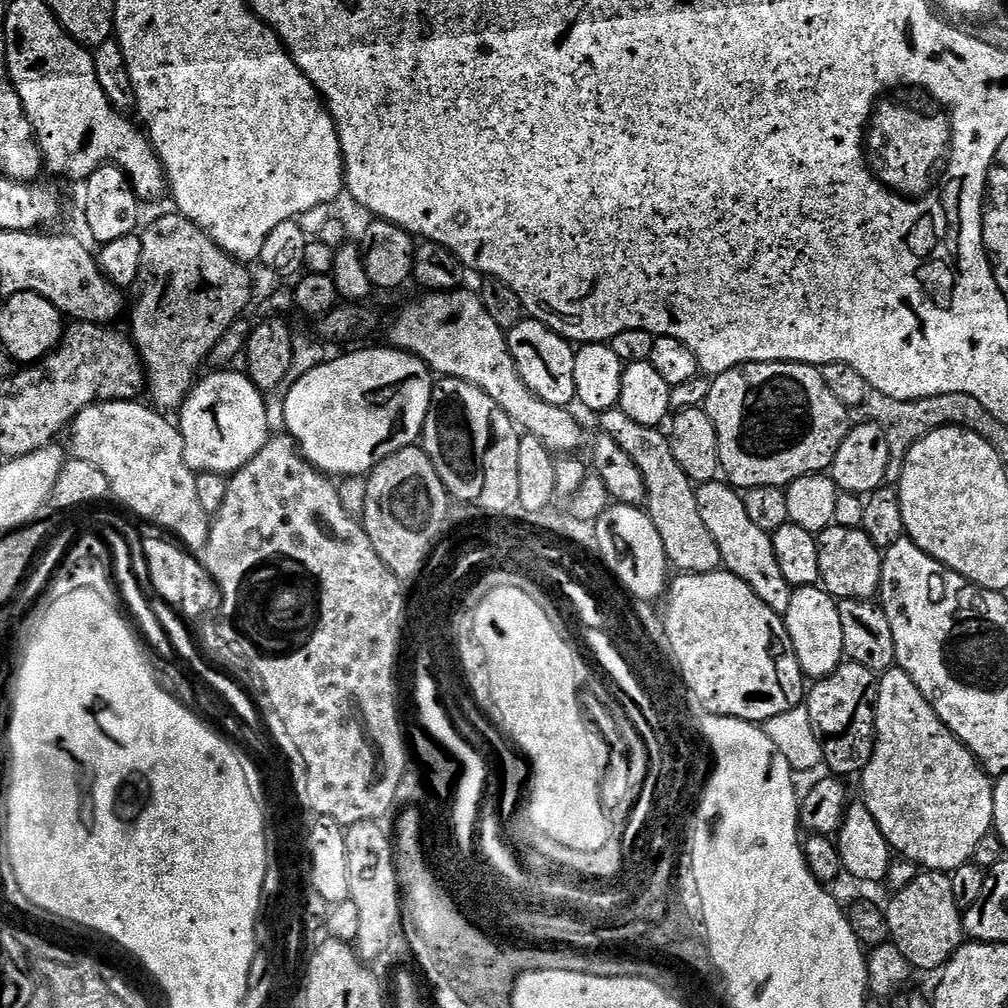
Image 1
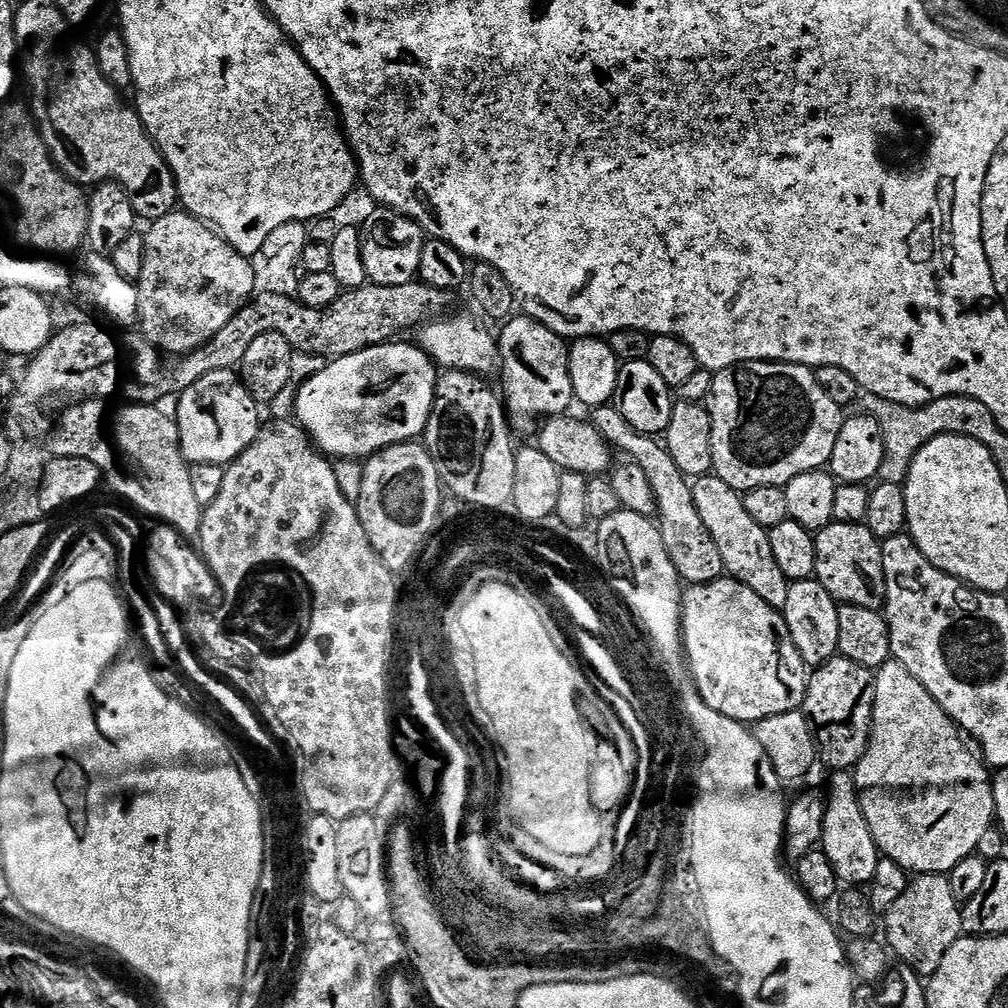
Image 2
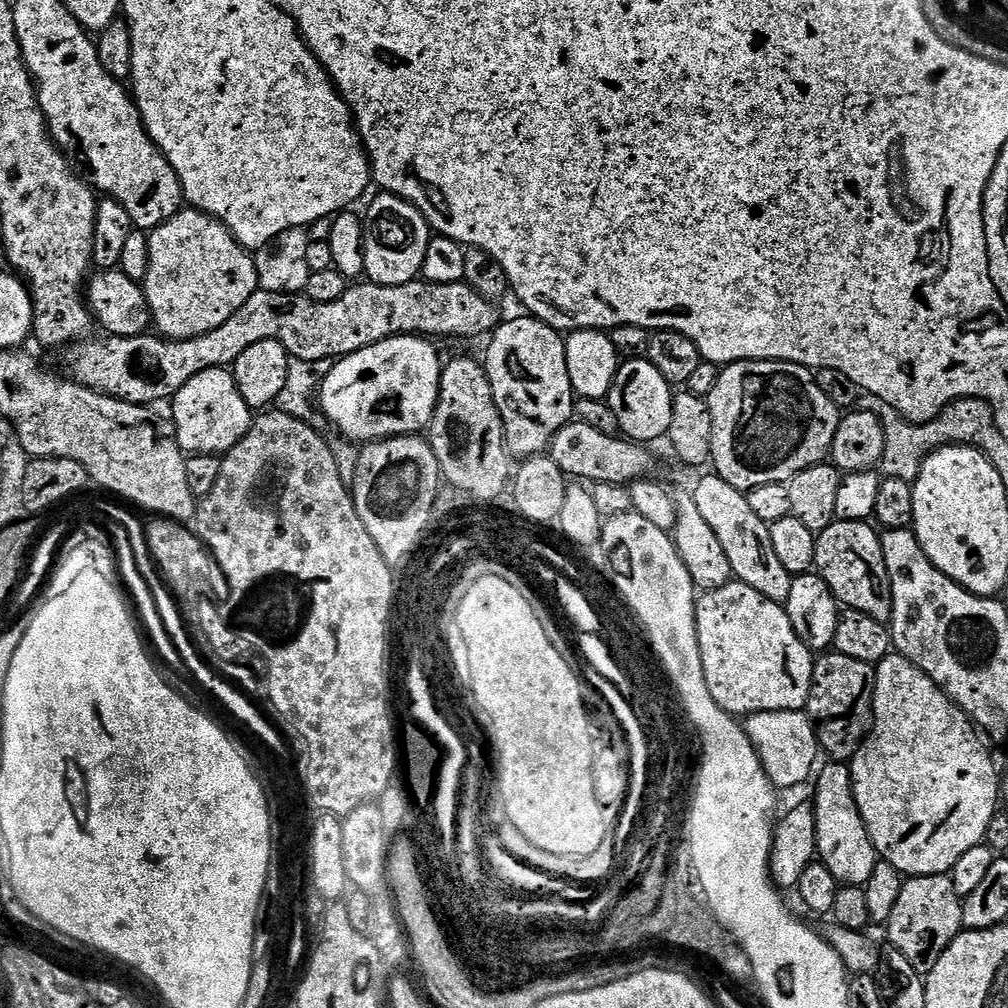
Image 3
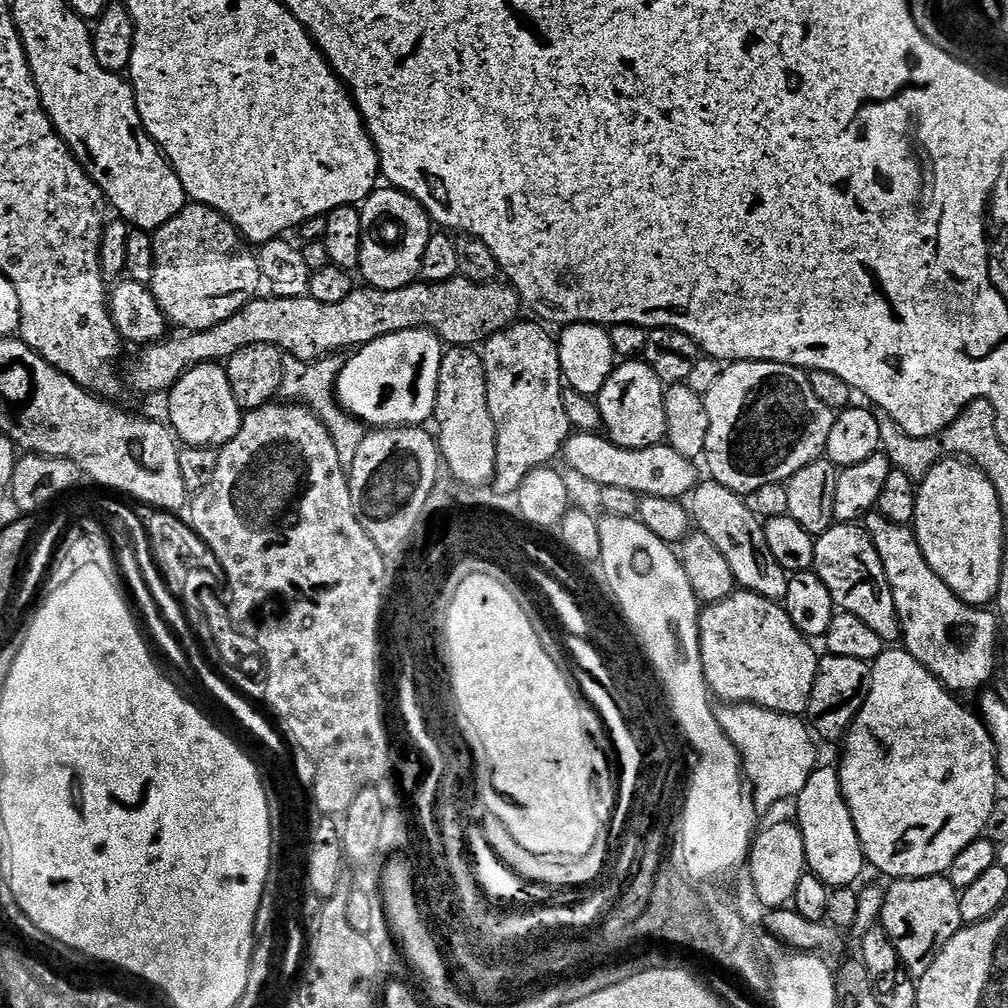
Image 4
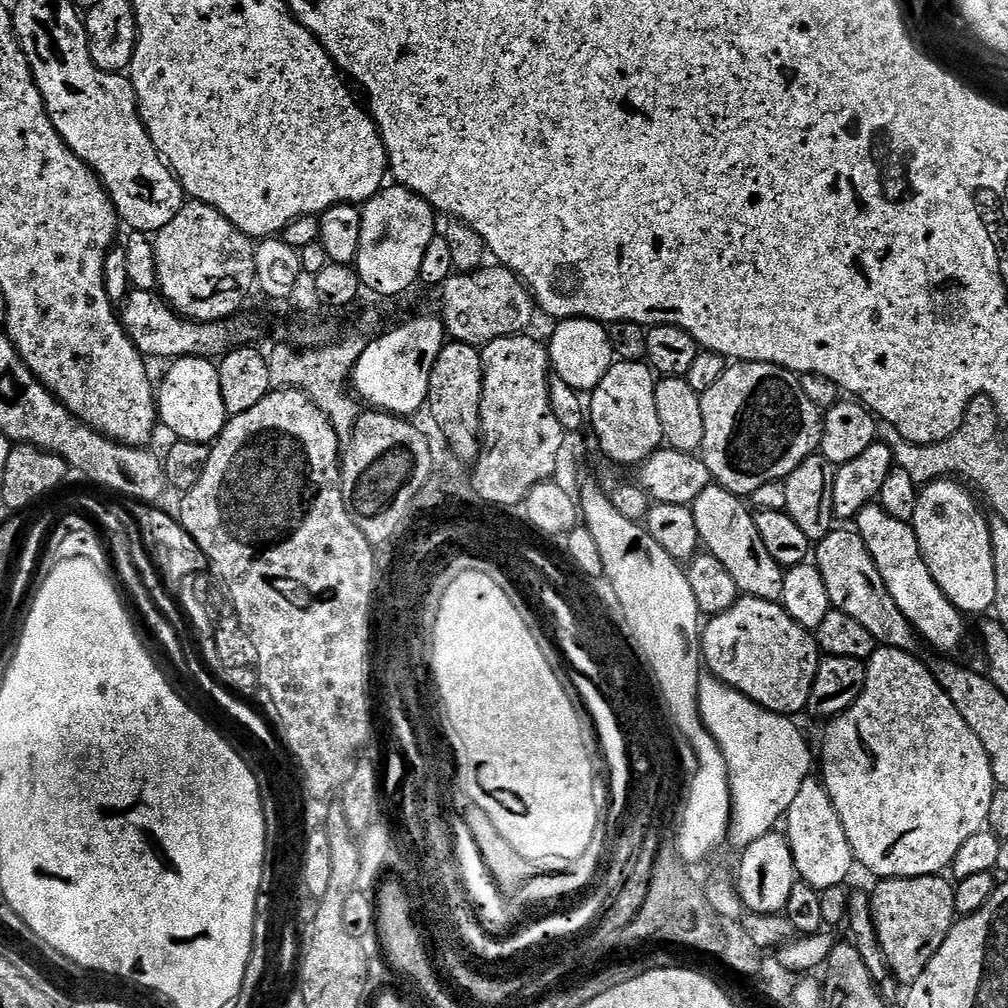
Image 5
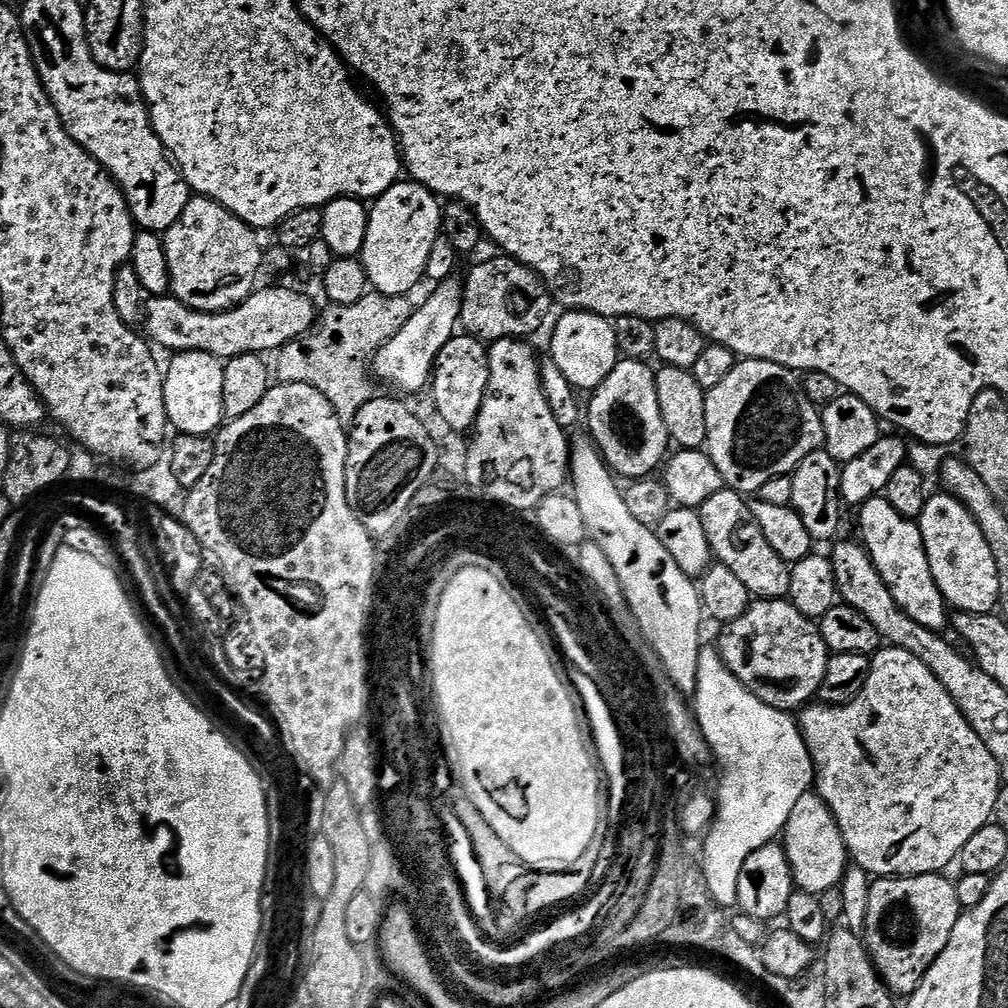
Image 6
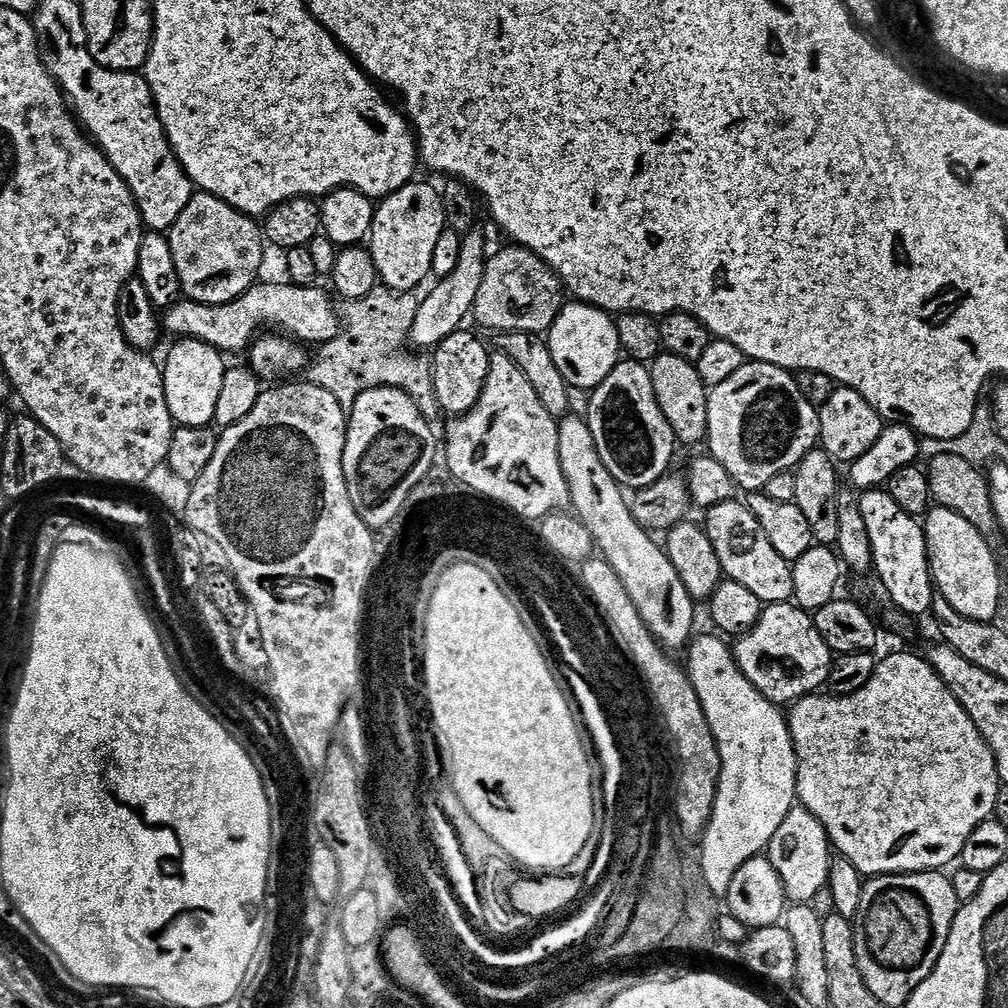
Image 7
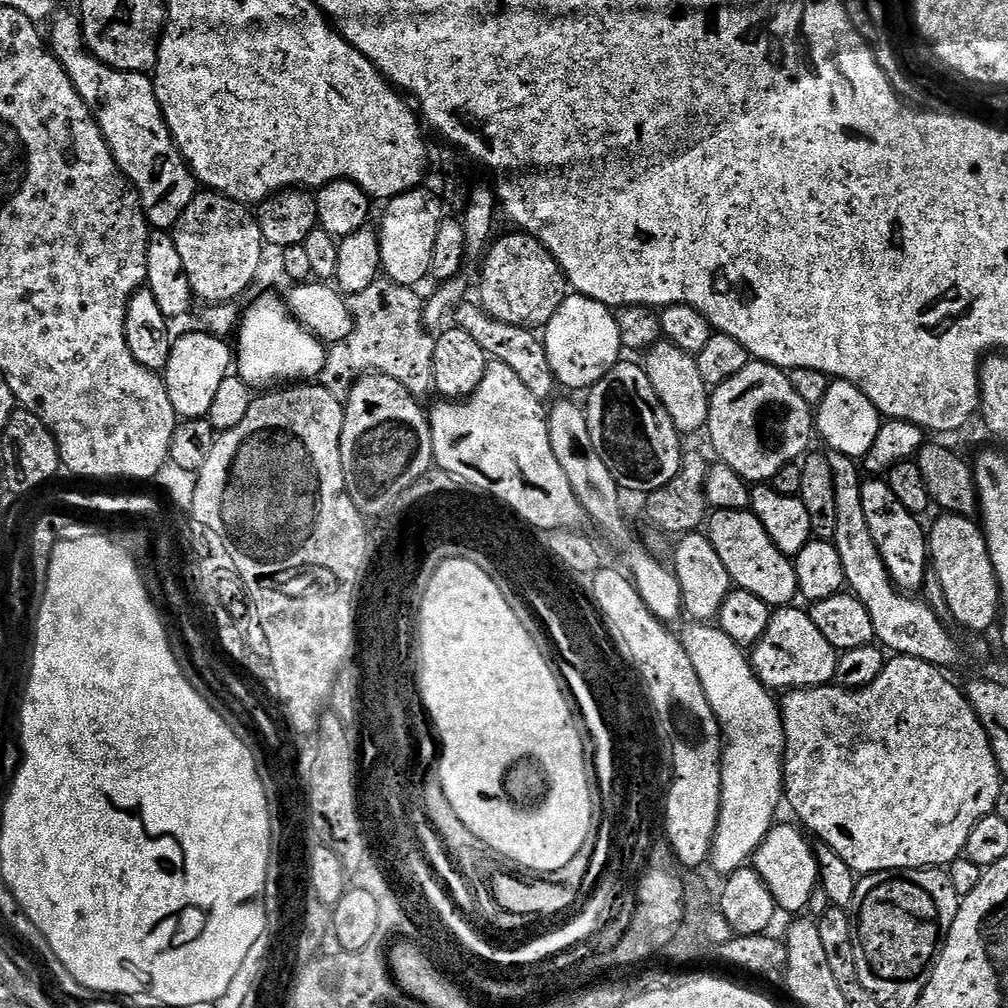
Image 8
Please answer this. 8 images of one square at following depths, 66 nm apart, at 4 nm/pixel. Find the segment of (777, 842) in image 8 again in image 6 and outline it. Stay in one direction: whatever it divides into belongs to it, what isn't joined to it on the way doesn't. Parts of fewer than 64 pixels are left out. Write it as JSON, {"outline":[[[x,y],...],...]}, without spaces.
{"outline":[[[809,790],[798,798],[794,814],[782,833],[782,847],[792,868],[795,887],[801,892],[819,894],[839,885],[844,871],[850,867],[850,853],[834,815],[821,796]]]}

